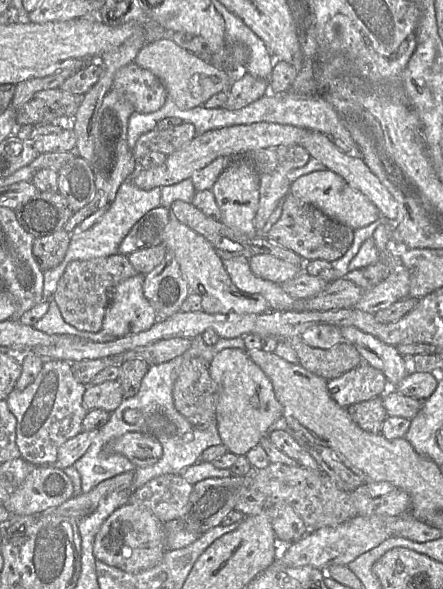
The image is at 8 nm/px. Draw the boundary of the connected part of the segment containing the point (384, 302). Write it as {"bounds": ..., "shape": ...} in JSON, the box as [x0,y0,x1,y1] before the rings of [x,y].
{"bounds":[354,261,412,313],"shape":[[[399,261],[390,276],[367,289],[354,307],[364,312],[376,313],[409,296],[411,273],[412,270]]]}

